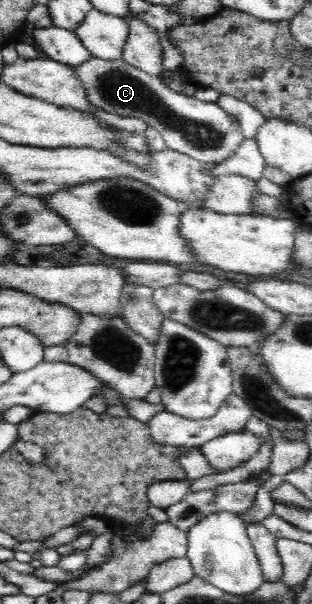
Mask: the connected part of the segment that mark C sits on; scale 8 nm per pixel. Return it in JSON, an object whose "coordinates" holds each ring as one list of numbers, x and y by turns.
{"coordinates":[[92,56,87,62,75,66,75,71,87,91,89,113,95,112,95,108,101,108,112,114,139,118,162,134,166,148,186,154,199,162,211,162,214,165,225,162,237,152,249,134,217,101,203,102,197,100,195,95,185,96,171,90,161,76,153,76,125,64,122,58,103,60]]}

